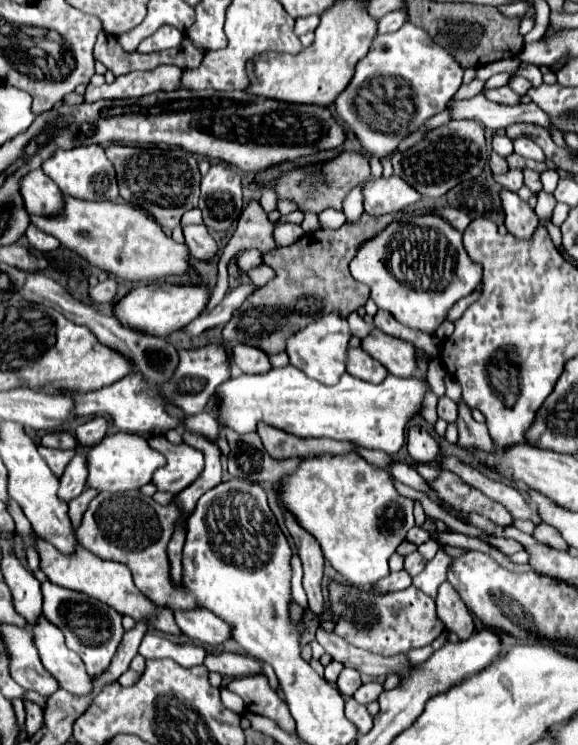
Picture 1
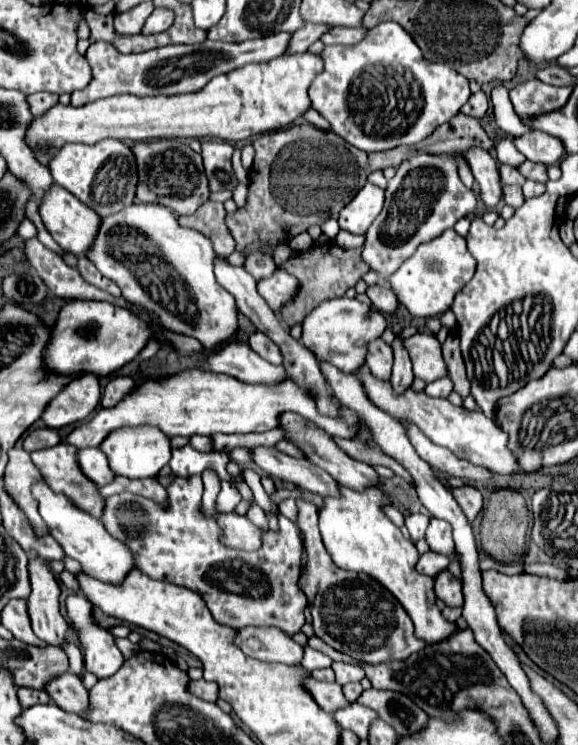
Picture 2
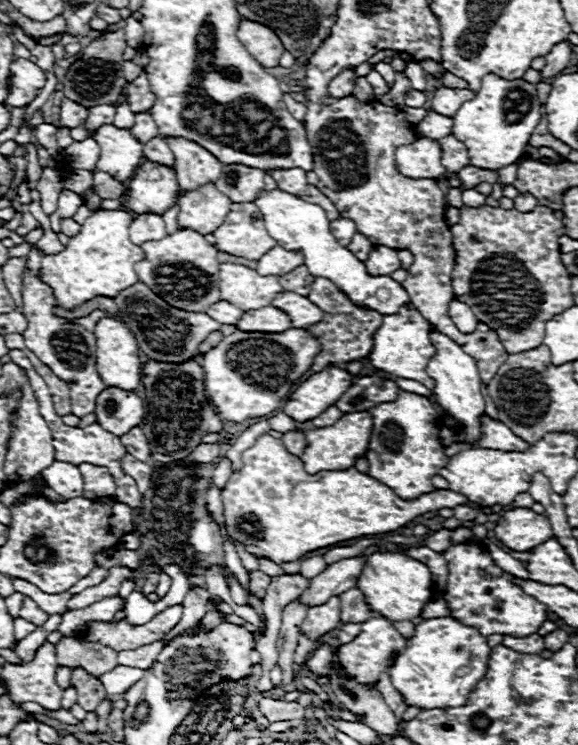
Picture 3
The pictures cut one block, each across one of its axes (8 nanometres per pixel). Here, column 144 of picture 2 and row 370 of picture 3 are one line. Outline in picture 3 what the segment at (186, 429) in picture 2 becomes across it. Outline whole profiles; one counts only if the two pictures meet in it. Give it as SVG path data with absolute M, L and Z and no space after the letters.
M410 306L402 308L398 314L388 314L382 320L382 326L374 334L374 348L370 352L370 362L374 368L390 374L392 378L406 378L416 380L430 390L436 386L436 382L426 374L426 364L434 356L434 346L430 344L430 324L422 318L422 314Z

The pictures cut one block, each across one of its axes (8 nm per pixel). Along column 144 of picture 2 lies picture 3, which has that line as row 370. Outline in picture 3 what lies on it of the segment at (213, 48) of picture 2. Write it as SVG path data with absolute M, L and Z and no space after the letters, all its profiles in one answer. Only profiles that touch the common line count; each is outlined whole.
M36 248L30 250L30 260L28 266L24 270L24 280L22 280L22 298L24 298L24 308L22 314L26 314L28 320L28 328L24 332L24 340L26 346L42 360L46 362L46 366L50 366L50 370L54 370L54 374L58 378L62 378L68 388L70 388L70 398L72 398L72 414L82 418L84 414L94 412L96 406L96 396L106 388L96 372L96 358L94 358L94 326L98 322L98 318L104 318L106 312L104 310L94 310L92 314L80 318L80 320L64 320L64 318L56 318L52 308L56 306L56 298L52 294L52 288L48 284L44 284L36 272L40 270L40 260L42 260L42 252L38 252Z

